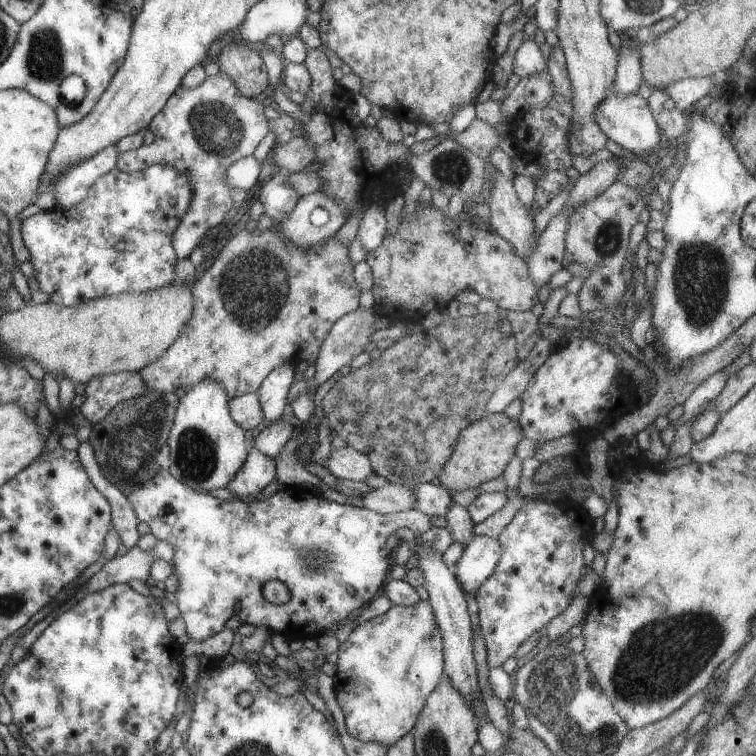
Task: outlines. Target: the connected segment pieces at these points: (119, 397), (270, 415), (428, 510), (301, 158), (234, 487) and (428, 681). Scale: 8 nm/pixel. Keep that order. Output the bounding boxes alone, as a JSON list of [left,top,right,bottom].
[[81,371,147,425],[256,360,294,422],[411,481,451,518],[270,137,313,172],[225,448,274,499],[333,600,443,748]]

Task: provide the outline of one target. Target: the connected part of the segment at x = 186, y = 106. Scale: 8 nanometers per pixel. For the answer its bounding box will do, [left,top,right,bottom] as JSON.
[116,71,268,259]

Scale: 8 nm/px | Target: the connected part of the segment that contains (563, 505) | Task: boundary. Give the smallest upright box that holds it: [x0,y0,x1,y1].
[474,499,593,667]

